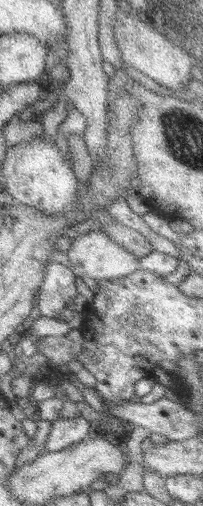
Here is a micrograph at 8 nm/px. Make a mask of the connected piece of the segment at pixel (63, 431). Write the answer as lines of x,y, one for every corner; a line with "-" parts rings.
64,413
50,425
43,452
56,452
87,436
88,422
78,414

